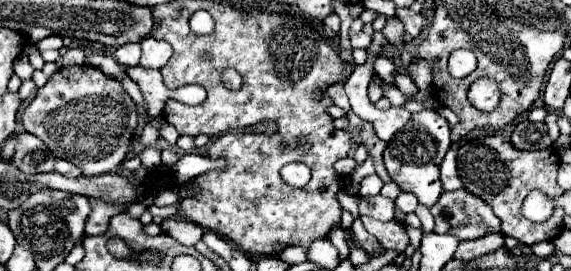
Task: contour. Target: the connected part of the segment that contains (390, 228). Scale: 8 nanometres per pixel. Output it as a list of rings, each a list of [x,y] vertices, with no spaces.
[[[363,216],[361,220],[363,220],[363,226],[367,228],[367,232],[377,236],[377,240],[381,242],[381,246],[385,250],[395,250],[402,253],[410,243],[409,236],[405,232],[405,226],[397,224],[395,220],[379,222],[379,220],[373,220],[373,218],[367,218],[367,216]]]

